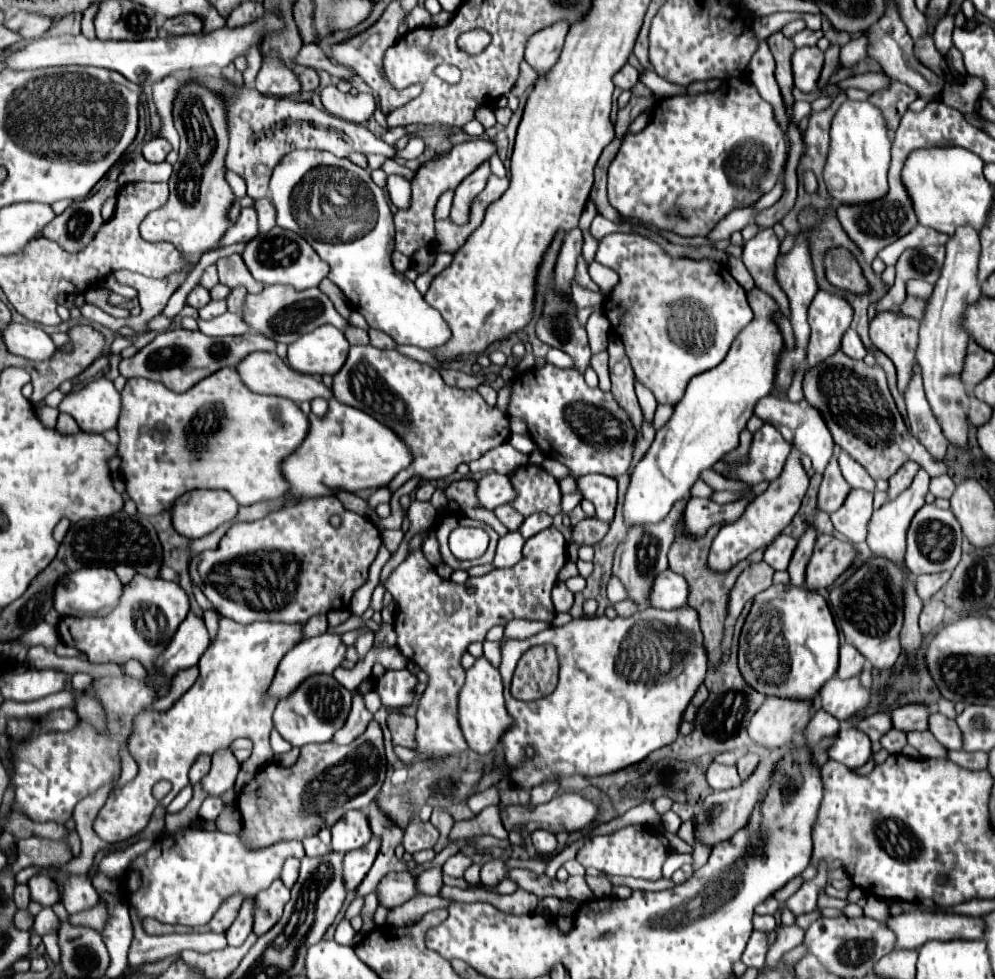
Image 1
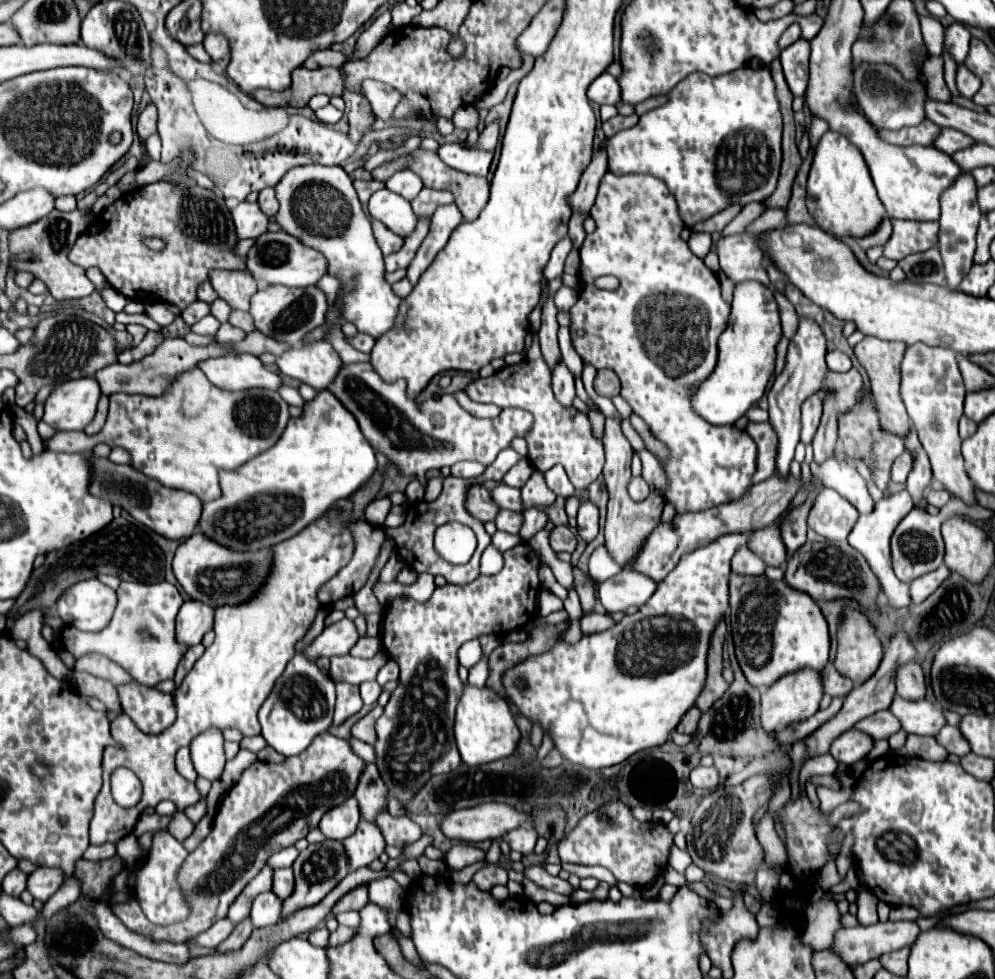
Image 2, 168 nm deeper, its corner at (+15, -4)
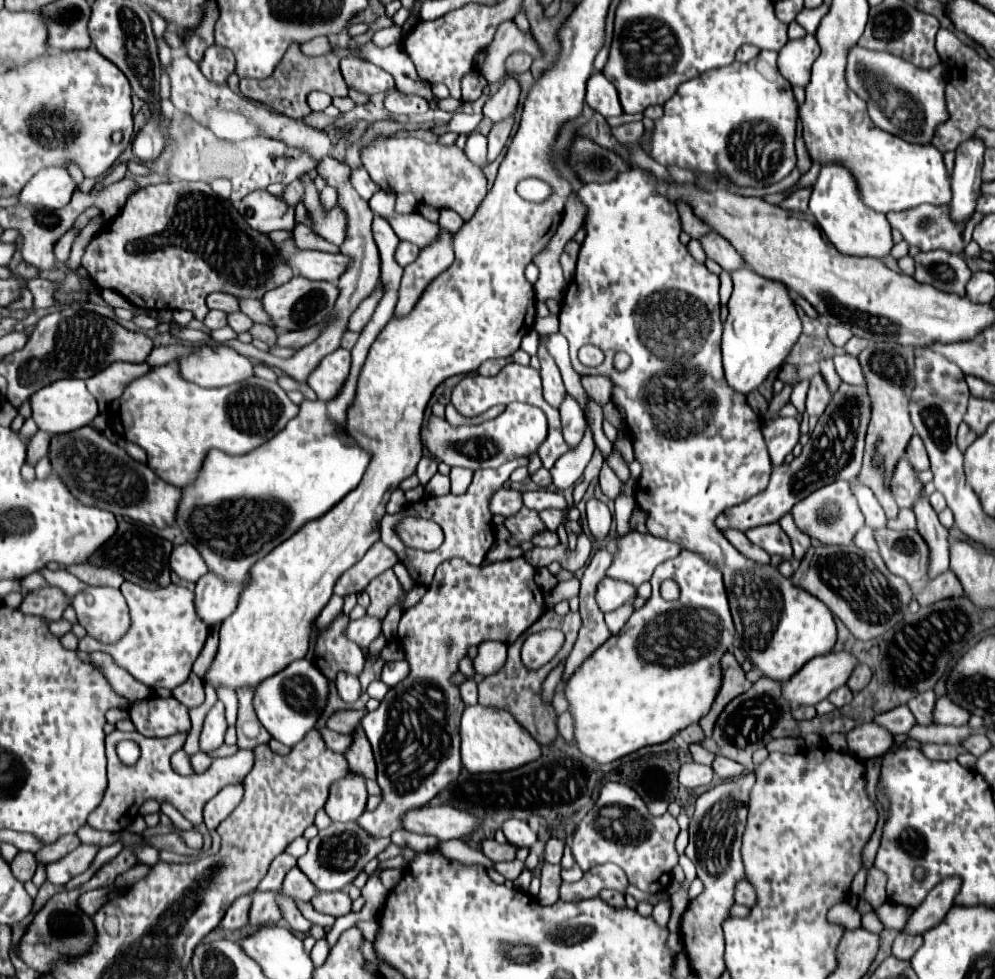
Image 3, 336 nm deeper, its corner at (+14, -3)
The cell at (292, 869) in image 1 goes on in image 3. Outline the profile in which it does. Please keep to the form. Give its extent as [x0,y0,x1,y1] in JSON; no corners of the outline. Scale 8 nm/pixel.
[281,866,317,902]

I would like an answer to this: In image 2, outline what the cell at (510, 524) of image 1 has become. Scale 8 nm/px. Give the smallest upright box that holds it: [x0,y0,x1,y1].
[496,509,522,533]

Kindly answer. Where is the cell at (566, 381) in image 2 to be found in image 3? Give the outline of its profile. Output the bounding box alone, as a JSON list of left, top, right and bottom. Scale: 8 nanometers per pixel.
[559,392,587,448]

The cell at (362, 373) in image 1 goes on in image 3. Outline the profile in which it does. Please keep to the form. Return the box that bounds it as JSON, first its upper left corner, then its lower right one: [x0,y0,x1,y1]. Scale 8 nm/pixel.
[421,402,547,470]

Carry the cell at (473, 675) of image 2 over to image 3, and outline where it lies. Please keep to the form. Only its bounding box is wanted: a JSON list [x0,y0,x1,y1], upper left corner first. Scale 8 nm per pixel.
[461,680,477,704]

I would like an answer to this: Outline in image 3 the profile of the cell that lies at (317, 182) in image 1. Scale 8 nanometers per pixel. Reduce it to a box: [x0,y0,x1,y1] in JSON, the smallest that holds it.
[303,182,347,246]

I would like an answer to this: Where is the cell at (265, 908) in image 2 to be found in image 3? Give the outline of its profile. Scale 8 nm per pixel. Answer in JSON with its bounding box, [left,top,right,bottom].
[277,896,311,932]

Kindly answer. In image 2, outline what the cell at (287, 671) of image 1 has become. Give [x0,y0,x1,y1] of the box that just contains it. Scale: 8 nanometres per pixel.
[302,619,360,661]

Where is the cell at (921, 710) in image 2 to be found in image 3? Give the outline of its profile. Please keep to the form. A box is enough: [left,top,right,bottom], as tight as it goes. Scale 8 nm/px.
[933,696,969,726]

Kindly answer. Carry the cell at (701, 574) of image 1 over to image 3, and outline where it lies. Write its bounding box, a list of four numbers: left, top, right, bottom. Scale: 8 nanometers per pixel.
[699,652,751,734]

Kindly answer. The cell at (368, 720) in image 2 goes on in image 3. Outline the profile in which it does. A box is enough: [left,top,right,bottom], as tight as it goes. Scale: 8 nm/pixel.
[327,710,367,734]

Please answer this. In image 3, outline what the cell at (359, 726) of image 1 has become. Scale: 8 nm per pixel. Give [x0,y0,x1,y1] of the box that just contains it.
[335,672,361,704]

